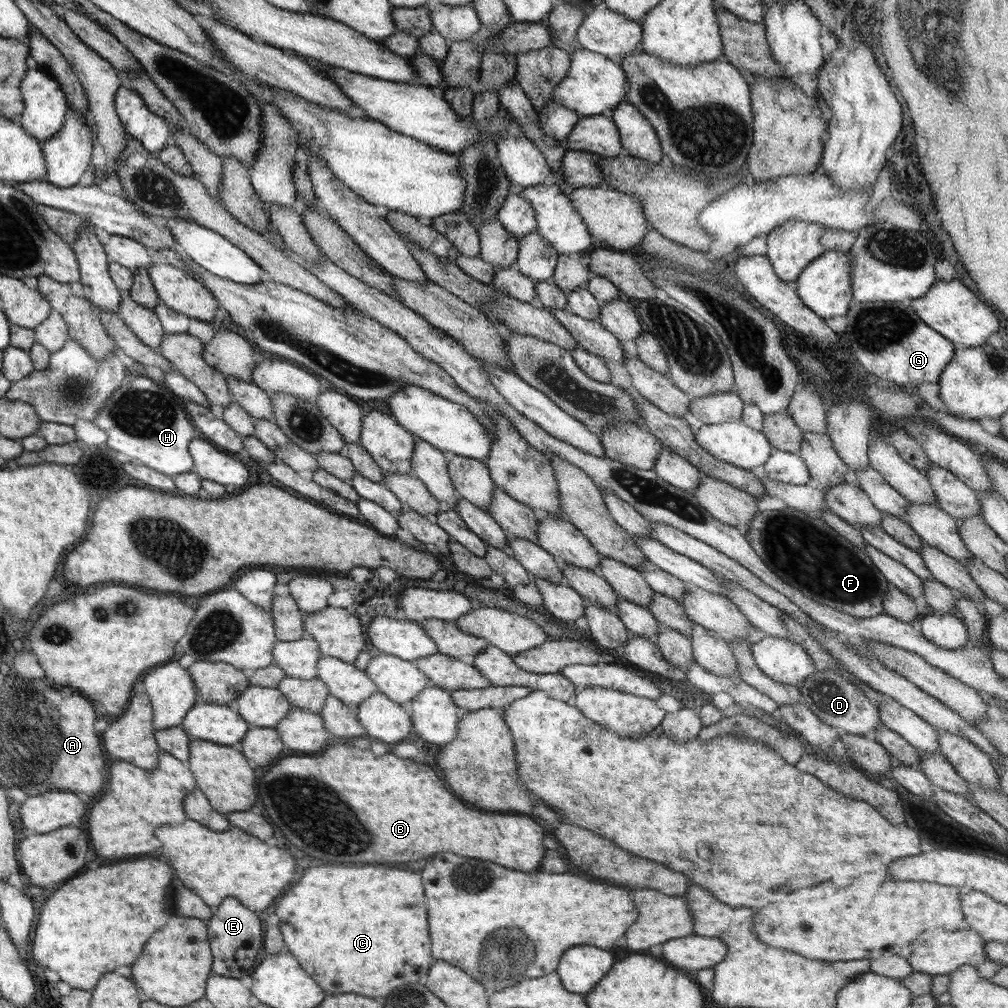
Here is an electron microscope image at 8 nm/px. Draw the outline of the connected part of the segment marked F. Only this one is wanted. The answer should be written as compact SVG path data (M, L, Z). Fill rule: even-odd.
M790 508L759 512L752 518L752 523L744 528L744 536L768 568L802 592L802 595L854 618L872 618L874 615L885 614L884 592L889 589L885 576L863 549L840 537L820 517L814 518Z

